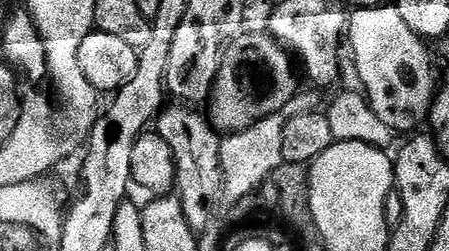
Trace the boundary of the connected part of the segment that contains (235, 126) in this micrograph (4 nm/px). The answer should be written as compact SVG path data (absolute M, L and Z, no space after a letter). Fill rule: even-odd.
M262 32L262 35L247 48L246 58L250 62L255 62L262 69L262 78L266 81L266 91L259 96L258 102L237 102L234 99L233 90L234 70L230 64L223 64L218 73L218 81L214 84L214 93L208 102L208 107L210 106L209 121L219 132L237 132L254 126L262 118L284 108L300 90L298 78L294 75L295 63L292 61L291 55L286 47L270 37L269 33Z

